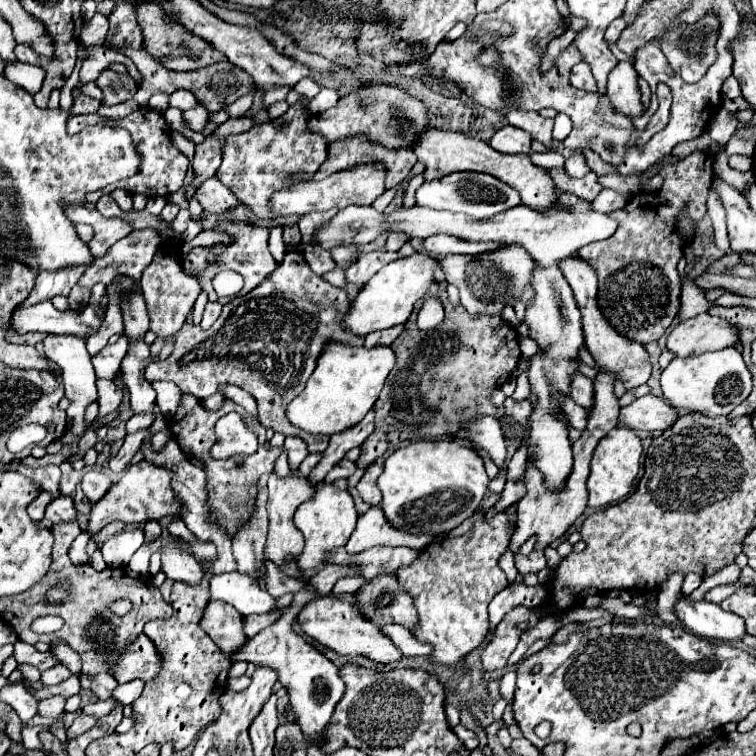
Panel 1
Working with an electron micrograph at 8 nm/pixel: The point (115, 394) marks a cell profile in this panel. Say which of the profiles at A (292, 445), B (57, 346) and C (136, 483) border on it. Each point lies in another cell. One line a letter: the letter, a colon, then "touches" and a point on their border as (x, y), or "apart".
A: apart
B: touches (96, 388)
C: apart

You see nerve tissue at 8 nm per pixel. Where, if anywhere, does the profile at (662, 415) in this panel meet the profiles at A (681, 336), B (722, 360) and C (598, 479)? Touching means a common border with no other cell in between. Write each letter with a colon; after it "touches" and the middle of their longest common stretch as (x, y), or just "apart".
A: apart
B: touches (669, 403)
C: touches (627, 427)

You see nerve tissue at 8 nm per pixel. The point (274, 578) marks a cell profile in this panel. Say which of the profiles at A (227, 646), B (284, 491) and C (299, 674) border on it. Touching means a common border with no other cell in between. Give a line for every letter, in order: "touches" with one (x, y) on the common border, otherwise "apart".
A: apart
B: touches (273, 563)
C: touches (302, 590)

